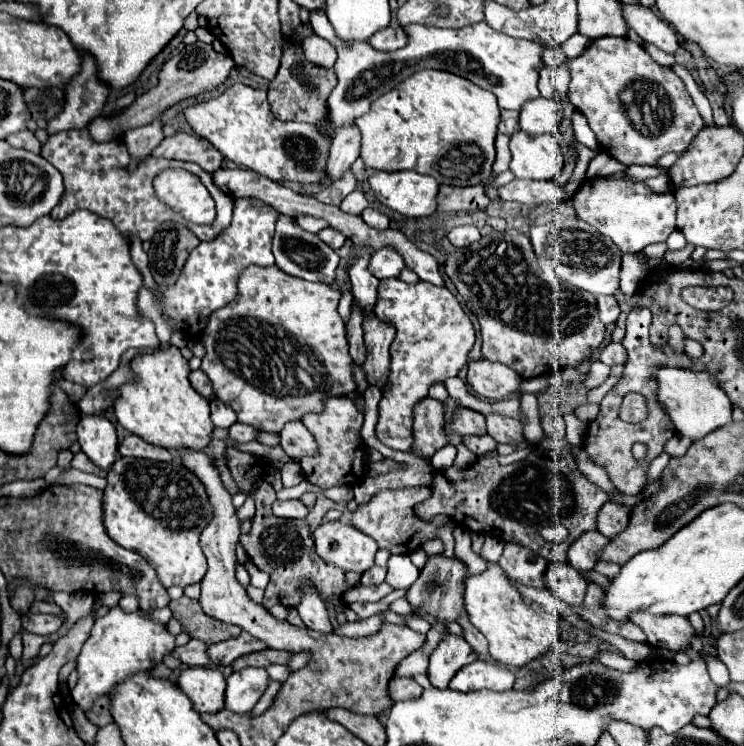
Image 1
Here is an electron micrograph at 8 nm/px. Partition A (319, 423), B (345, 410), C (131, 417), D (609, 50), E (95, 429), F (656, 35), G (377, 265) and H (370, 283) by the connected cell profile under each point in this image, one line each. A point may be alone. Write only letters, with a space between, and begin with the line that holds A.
A B
C
D
E
F
G
H

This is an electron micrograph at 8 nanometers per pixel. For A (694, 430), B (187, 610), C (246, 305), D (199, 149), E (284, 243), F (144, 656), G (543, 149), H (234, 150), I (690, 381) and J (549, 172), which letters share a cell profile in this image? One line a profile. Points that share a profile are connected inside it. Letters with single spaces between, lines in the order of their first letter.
A I
B
C
D
E
F
G J
H

